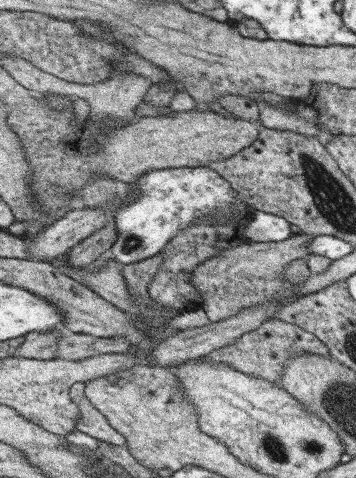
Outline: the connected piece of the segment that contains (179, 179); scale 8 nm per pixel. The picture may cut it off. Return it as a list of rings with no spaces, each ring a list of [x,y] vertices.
[[[174,168],[174,170],[150,172],[140,176],[132,186],[140,188],[138,198],[128,206],[124,206],[112,218],[112,224],[118,230],[118,234],[108,254],[120,266],[130,266],[154,258],[180,230],[184,230],[194,218],[202,214],[222,216],[224,212],[230,210],[230,206],[254,212],[254,208],[250,208],[248,204],[238,202],[228,182],[208,168]]]

